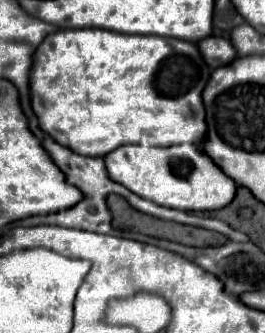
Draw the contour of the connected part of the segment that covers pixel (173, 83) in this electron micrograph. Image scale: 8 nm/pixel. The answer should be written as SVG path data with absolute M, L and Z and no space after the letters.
M101 28L61 29L47 35L33 55L29 77L31 105L39 127L59 145L85 157L105 157L121 145L157 145L179 143L199 145L205 139L203 87L209 67L201 59L195 43L167 39L157 35L123 35Z

